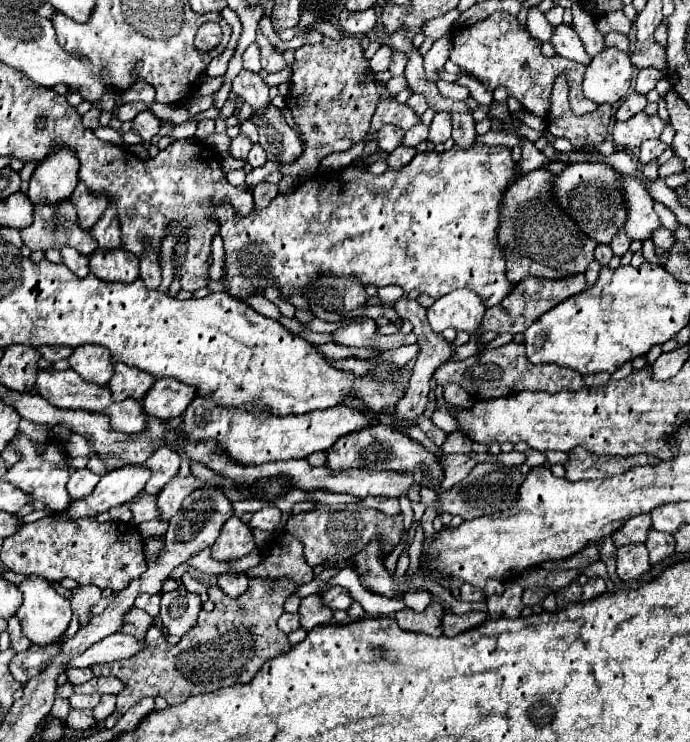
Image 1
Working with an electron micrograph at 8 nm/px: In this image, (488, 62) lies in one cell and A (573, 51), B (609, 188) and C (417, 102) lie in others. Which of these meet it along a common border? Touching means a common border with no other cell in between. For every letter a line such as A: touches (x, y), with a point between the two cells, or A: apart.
A: touches (571, 58)
B: apart
C: apart

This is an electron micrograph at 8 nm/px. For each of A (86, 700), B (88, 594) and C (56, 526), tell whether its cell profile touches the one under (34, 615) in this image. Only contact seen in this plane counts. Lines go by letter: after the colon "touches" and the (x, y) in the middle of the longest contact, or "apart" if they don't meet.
A: apart
B: touches (70, 606)
C: touches (41, 576)

